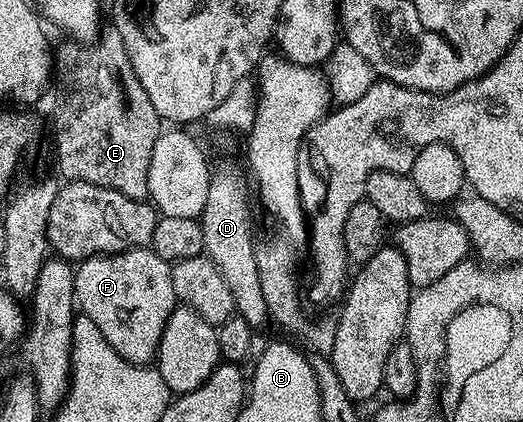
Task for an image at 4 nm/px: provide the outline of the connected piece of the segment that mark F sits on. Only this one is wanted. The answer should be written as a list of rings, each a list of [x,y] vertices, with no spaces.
[[[149,246],[80,261],[73,274],[73,294],[80,315],[95,322],[99,334],[133,364],[148,365],[156,357],[163,326],[179,304],[171,286],[170,261]]]

